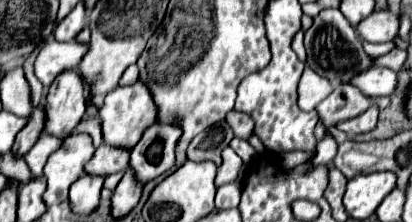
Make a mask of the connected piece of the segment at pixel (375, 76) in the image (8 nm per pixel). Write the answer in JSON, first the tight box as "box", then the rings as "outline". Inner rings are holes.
{"box":[348,65,396,97],"outline":[[[372,65],[356,73],[348,83],[358,87],[368,97],[382,97],[382,95],[390,95],[396,89],[396,73],[386,67]]]}

